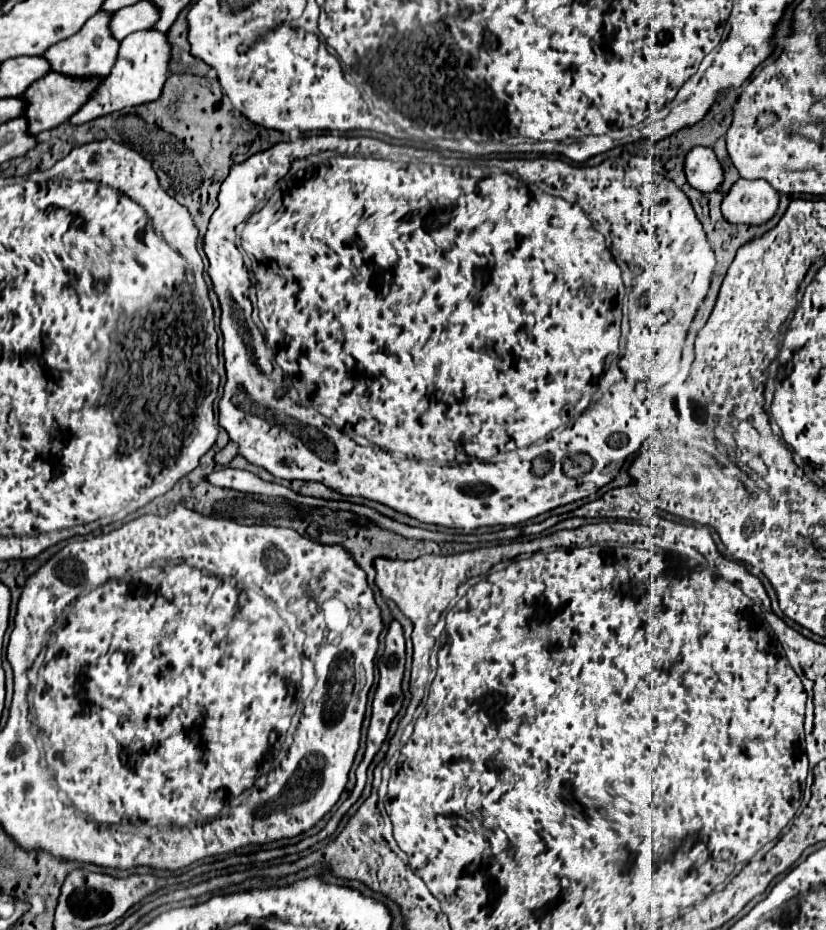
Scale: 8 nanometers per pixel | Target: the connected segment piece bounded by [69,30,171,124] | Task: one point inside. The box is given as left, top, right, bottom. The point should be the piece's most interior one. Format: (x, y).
(140, 72)

